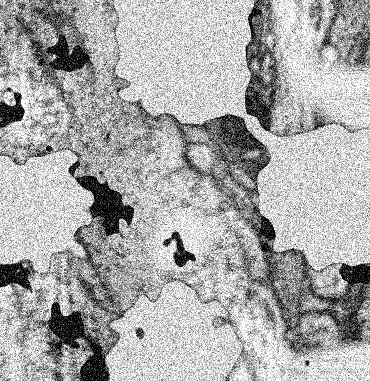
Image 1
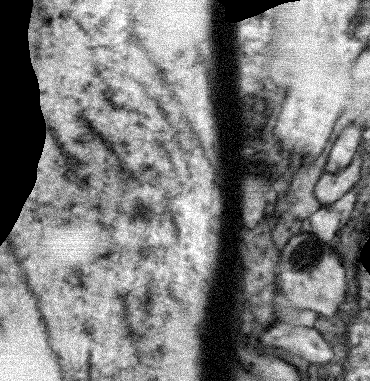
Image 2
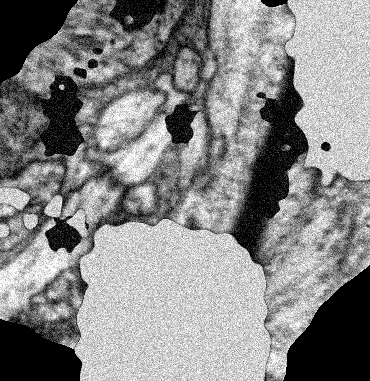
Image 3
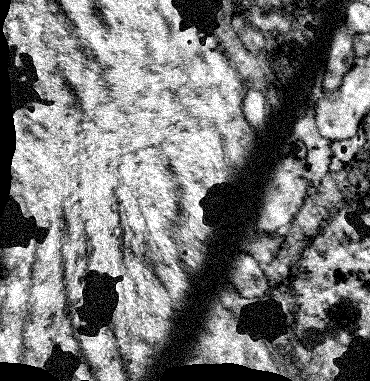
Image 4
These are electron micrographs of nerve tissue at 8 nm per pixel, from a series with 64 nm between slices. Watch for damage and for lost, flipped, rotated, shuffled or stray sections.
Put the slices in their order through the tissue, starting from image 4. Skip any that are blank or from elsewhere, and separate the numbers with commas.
4, 3, 1, 2

